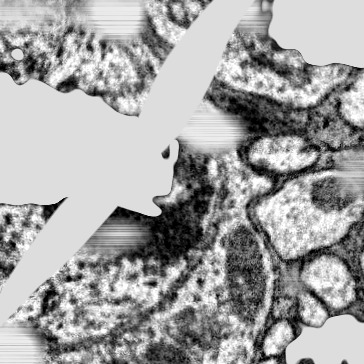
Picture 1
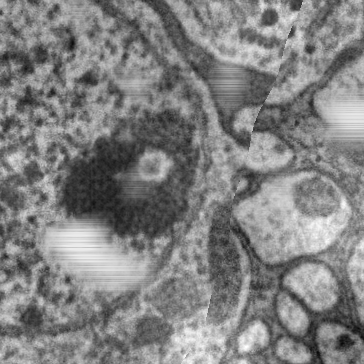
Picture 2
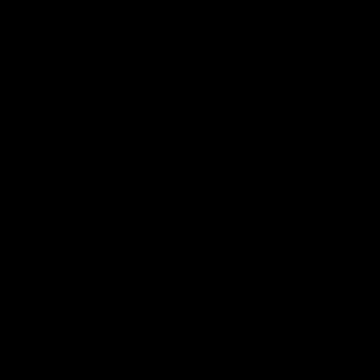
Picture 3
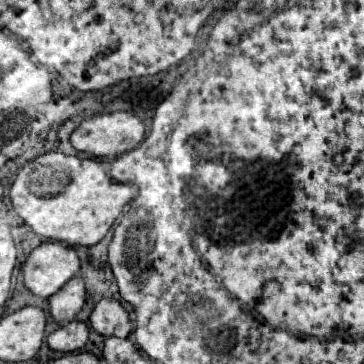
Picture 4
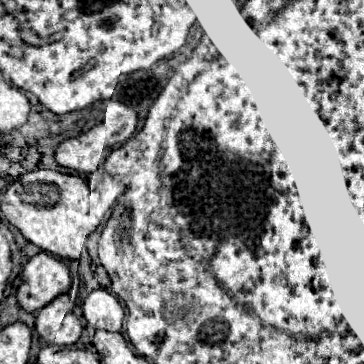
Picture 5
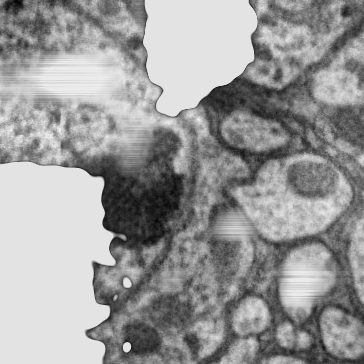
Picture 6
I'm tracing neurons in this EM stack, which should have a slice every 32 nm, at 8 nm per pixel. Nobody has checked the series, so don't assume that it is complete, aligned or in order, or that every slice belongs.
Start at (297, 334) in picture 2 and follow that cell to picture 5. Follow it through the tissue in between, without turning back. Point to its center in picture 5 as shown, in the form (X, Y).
(51, 322)

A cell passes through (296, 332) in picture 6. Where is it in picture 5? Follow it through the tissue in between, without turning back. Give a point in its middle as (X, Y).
(66, 333)

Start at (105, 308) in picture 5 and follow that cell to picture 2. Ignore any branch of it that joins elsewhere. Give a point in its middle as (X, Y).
(254, 339)

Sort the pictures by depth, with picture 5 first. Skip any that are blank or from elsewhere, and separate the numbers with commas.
5, 6, 4, 1, 2

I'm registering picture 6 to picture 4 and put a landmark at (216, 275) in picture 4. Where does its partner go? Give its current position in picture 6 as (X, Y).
(147, 275)

